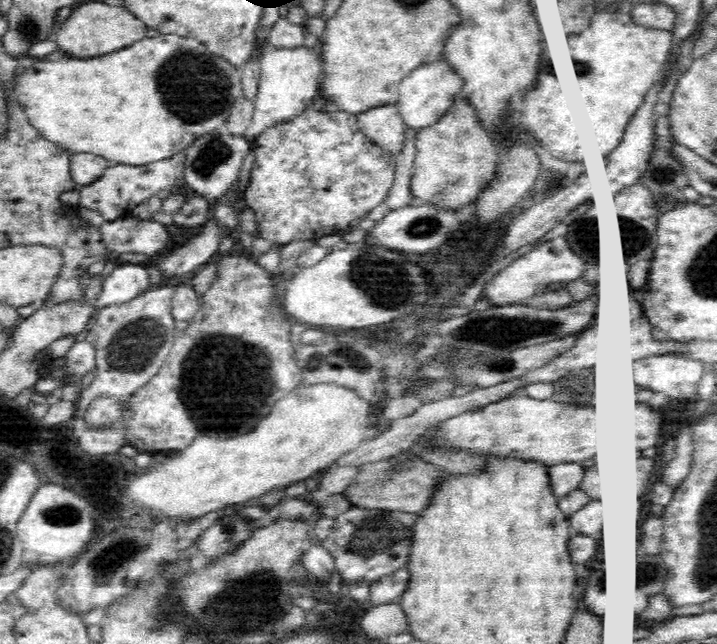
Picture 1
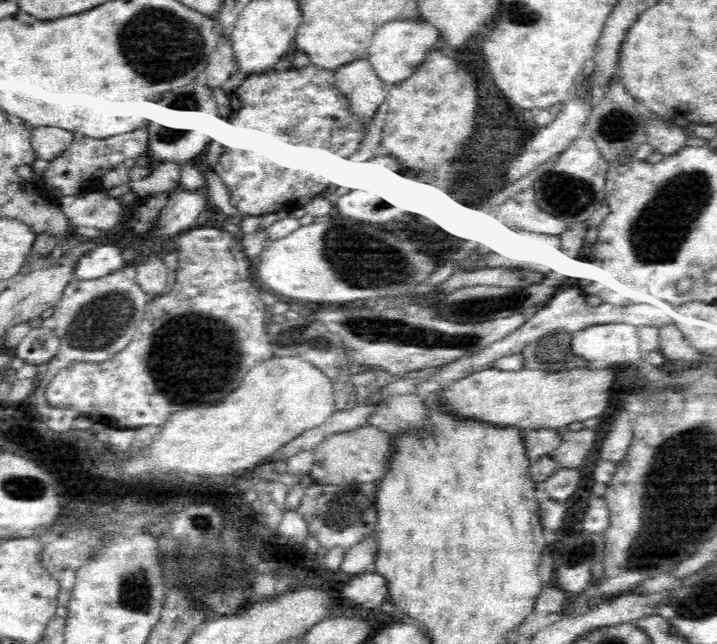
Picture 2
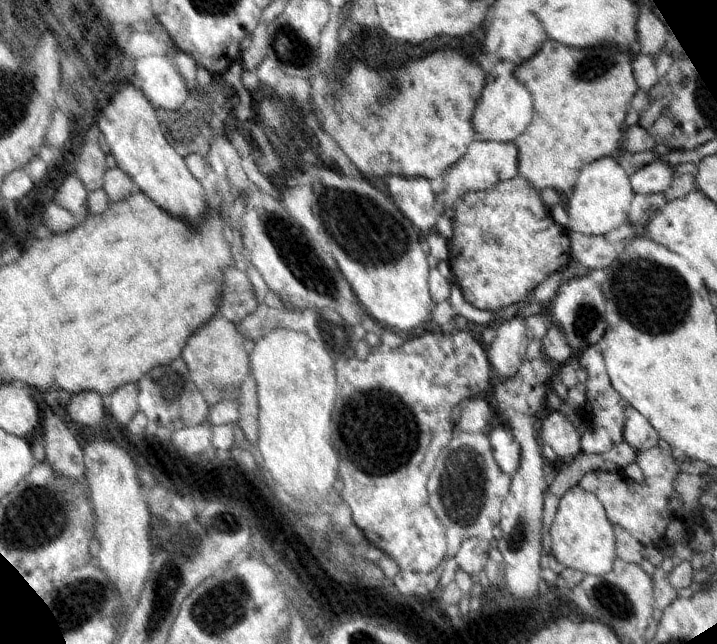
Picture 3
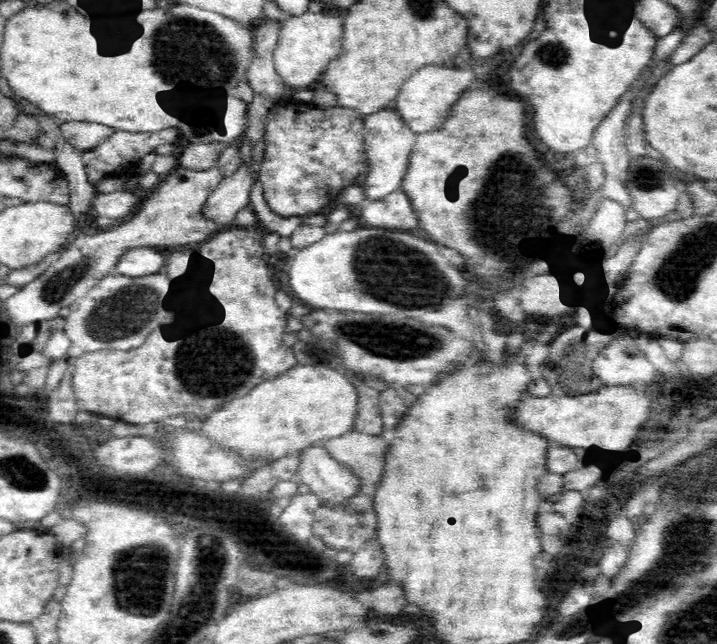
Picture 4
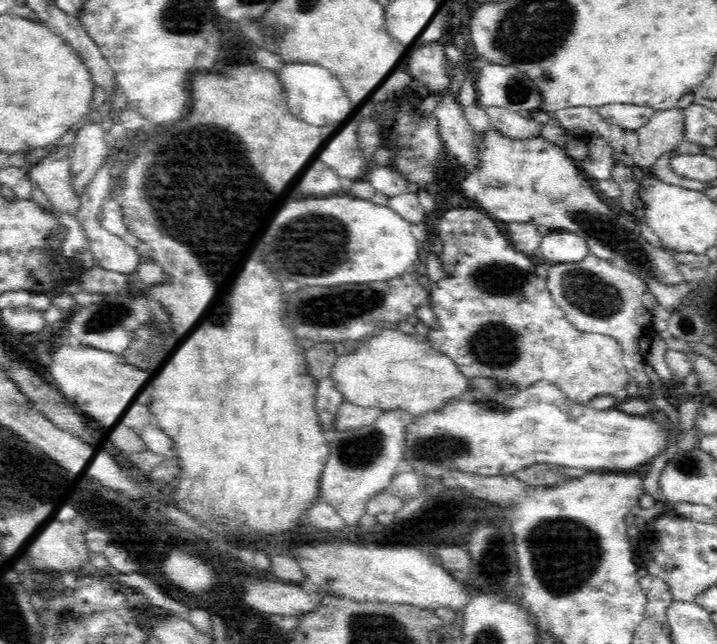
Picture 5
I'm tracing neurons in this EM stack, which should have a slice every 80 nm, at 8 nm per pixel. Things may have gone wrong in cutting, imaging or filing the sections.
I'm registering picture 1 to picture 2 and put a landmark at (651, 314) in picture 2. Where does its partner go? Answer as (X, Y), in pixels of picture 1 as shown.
(711, 345)

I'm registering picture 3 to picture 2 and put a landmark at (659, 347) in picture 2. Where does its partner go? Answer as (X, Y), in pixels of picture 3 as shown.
(119, 45)

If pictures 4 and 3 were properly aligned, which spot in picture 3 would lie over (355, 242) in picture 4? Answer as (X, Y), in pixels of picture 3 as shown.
(413, 249)

